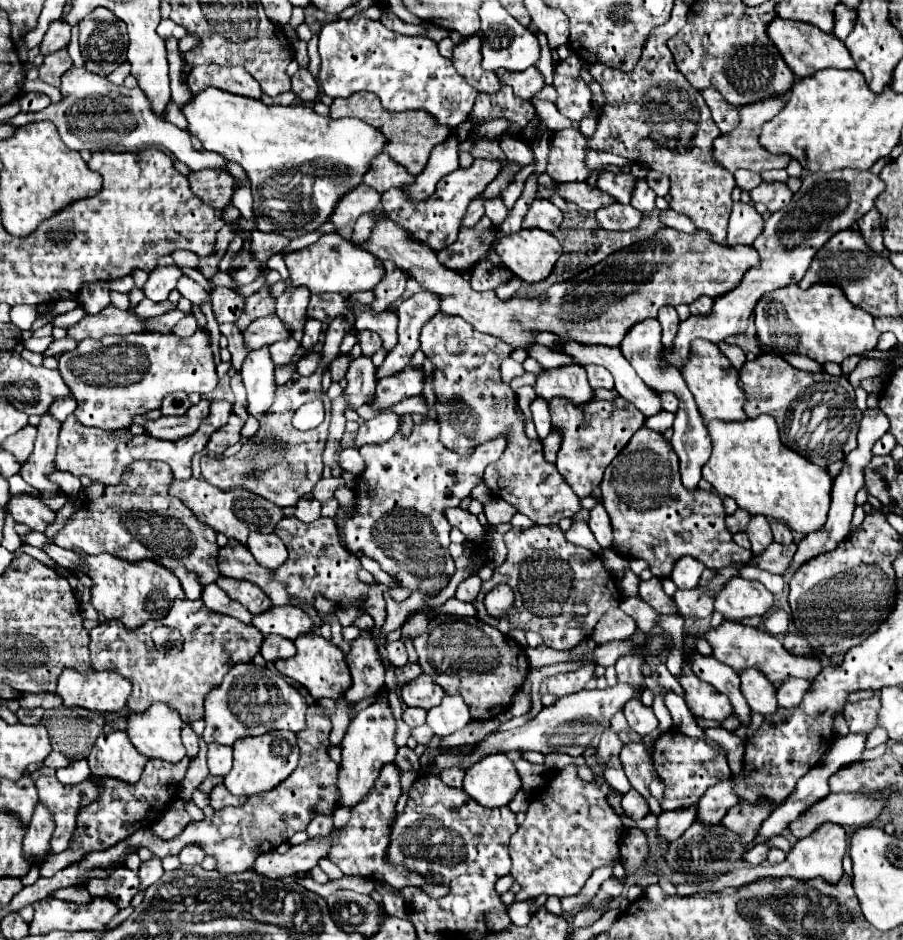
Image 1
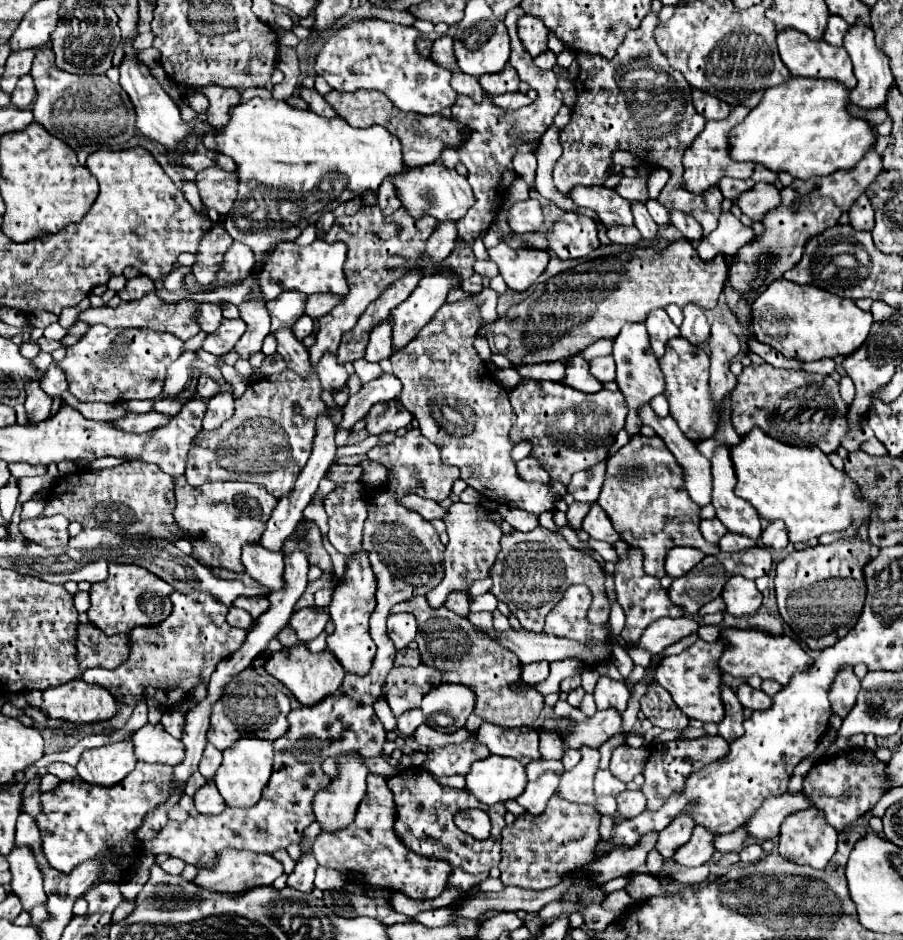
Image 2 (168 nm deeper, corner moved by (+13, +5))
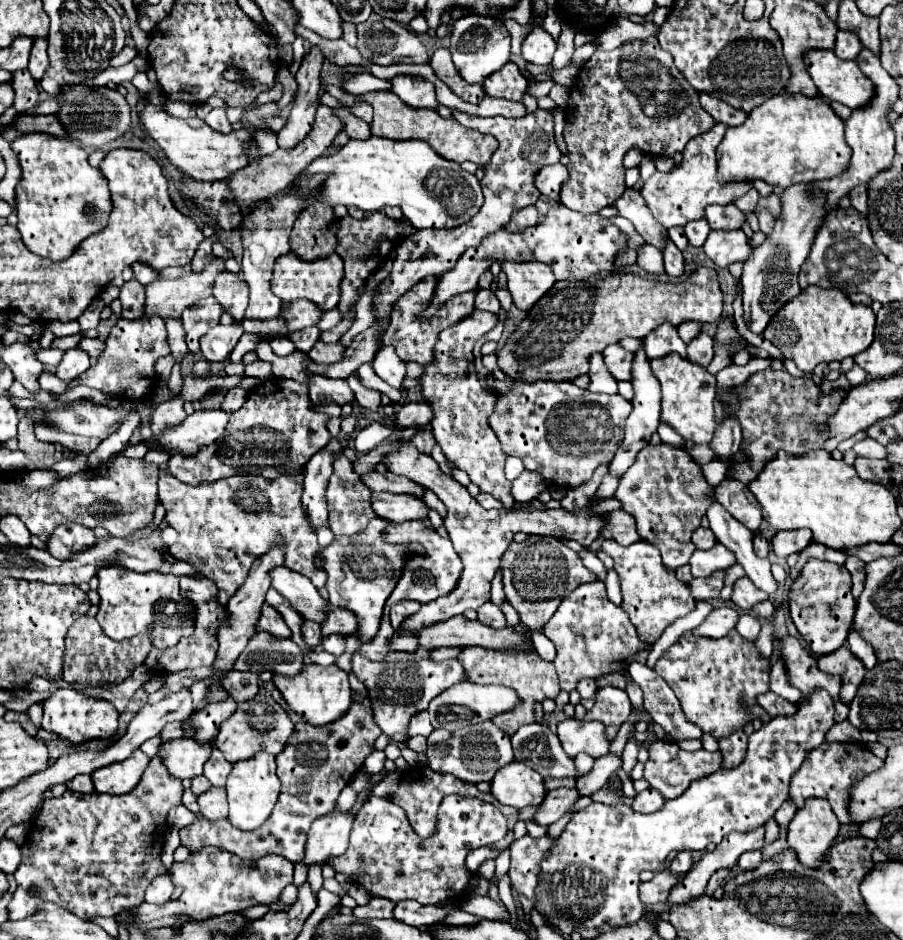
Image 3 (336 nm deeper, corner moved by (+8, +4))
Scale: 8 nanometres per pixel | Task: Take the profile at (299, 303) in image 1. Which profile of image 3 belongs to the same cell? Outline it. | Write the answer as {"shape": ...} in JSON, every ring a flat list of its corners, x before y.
{"shape":[[310,377,310,399,314,401,314,405,326,405,326,403,336,403,336,405,344,405,344,403,354,403,354,391,350,389,350,385,346,381,330,381,328,377]]}

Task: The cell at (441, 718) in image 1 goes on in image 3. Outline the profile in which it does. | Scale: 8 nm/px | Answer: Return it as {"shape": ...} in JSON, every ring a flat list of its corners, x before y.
{"shape":[[452,685,450,689,442,691,434,701,430,701,430,713,436,717,440,707,450,705,466,705,476,713,478,721,490,721,492,717,500,713,512,711,516,705,520,705,522,699,518,693,504,685]]}

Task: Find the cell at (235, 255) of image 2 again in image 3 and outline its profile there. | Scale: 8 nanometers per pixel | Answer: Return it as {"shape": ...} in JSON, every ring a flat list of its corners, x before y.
{"shape":[[230,271,220,273,214,283,214,297,236,325,244,321,244,311,248,305,248,289,240,275,234,275]]}

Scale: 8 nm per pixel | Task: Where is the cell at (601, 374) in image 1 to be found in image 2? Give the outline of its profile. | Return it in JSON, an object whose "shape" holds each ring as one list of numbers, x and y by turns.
{"shape":[[613,356,593,358,593,360,589,362,589,372,591,372,599,382,615,380,615,364,613,364]]}

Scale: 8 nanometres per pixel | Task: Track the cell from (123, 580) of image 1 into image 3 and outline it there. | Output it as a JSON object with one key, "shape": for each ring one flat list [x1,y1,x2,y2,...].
{"shape":[[114,565,114,567,102,567,98,571,98,581,100,581,98,585,100,611,96,619,110,639,124,641,138,633,144,633,150,637,154,647,170,649,182,637,194,633,194,609,180,603,182,595,178,589,178,577,156,571,136,573]]}

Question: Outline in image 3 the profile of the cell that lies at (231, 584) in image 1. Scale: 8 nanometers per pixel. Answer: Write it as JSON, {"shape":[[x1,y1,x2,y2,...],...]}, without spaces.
{"shape":[[268,603,262,605,262,611,260,611,260,619,258,619,258,625,256,625,258,631,266,631,274,637,280,637,280,639,288,639,290,637,290,629,288,625,284,623,282,615,270,607]]}

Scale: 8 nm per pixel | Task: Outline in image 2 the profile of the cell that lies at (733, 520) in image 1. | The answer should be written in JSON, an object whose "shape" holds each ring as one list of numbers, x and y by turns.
{"shape":[[717,518,701,522,701,534,705,536,705,540,711,540,713,544,717,544,725,532,727,532,727,528]]}

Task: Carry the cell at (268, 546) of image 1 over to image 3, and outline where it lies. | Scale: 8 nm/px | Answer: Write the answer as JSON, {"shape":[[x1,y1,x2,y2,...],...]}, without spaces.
{"shape":[[280,565,278,569,274,569,274,573,270,573,270,579,272,587,282,593,304,619,318,623,326,619,328,601,316,591,308,577]]}

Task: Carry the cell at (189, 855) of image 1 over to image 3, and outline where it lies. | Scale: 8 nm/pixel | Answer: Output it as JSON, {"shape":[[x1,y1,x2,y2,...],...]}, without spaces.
{"shape":[[164,873,162,877,156,877,150,887,146,889,146,903,156,903,156,905,162,905,166,901,170,901,170,895,174,891,174,885,170,881,170,875]]}

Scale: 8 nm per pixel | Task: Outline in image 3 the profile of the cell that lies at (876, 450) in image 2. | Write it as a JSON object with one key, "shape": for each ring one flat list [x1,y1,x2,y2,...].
{"shape":[[870,437,858,441,858,443,854,445,854,451,856,451,858,455,862,455,862,457,876,457,876,459,884,459,884,457,886,457,886,447,880,445,878,441,870,439]]}

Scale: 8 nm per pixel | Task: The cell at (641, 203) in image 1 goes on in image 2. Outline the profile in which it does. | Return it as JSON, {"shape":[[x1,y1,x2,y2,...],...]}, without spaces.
{"shape":[[633,200,633,202,631,202,631,212,633,212,635,226,639,228,641,236,643,236,643,238,655,238,655,236,657,236,657,224,655,224,653,218,649,216,645,204,639,202,639,200]]}

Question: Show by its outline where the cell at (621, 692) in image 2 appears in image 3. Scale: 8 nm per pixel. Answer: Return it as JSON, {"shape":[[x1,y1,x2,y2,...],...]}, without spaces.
{"shape":[[602,687,602,689,598,689,596,705,586,713,584,719,604,723,606,739,608,739,608,743,612,743,618,729,630,717,630,713,632,713,632,703,630,703,626,691,616,689,616,687]]}

